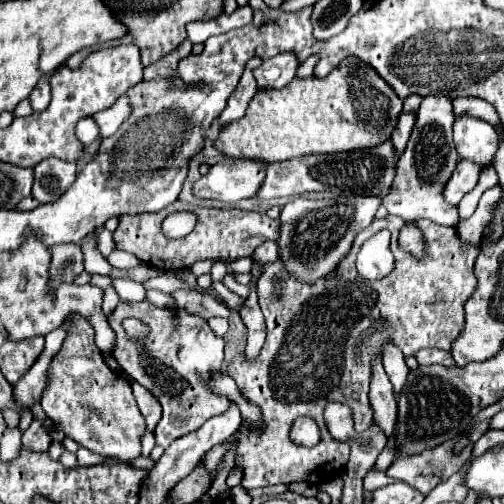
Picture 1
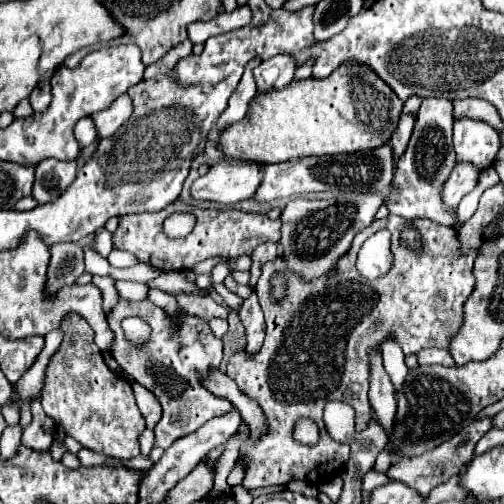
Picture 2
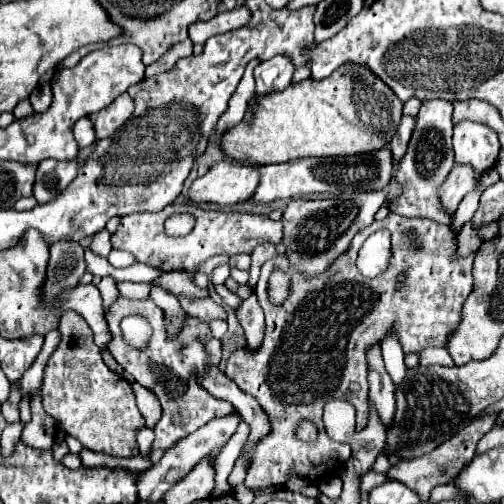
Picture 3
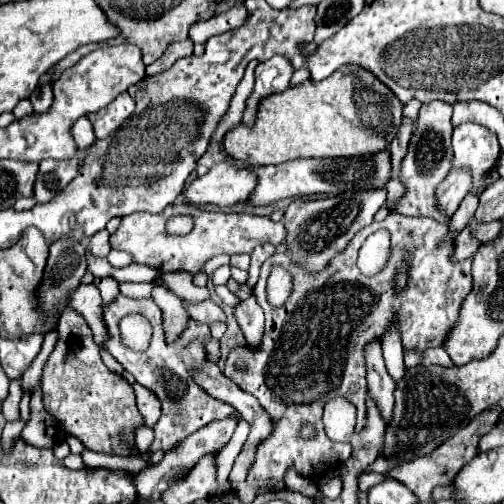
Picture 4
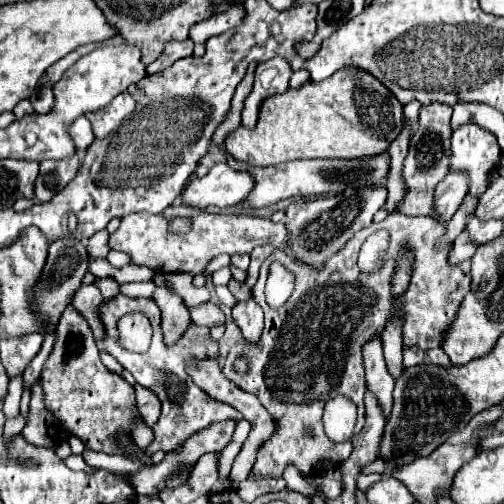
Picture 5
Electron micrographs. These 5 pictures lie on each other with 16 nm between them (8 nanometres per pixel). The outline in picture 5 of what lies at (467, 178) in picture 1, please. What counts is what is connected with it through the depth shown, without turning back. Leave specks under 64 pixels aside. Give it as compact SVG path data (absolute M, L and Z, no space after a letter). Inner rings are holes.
M450 172L436 188L436 212L444 218L450 220L452 214L458 210L462 204L464 196L468 194L468 180L460 176L460 172Z

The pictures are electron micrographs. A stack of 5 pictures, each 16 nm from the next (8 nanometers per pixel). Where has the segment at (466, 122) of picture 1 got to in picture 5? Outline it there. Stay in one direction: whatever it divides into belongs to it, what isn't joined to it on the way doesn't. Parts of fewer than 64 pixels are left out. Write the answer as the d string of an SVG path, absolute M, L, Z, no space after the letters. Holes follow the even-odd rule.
M464 124L464 128L456 128L452 134L452 170L466 170L470 174L470 194L480 196L486 190L486 178L488 174L498 166L500 160L500 146L496 136L488 132L486 128L480 128L478 124Z

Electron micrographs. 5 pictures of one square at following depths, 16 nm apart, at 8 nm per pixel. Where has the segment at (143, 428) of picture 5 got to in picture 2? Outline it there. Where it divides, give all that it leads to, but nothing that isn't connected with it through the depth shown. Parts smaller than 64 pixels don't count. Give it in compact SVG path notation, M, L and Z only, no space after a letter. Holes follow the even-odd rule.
M144 430L142 434L140 434L140 448L142 448L142 454L144 456L150 456L150 452L152 452L152 448L154 448L154 432L152 430Z

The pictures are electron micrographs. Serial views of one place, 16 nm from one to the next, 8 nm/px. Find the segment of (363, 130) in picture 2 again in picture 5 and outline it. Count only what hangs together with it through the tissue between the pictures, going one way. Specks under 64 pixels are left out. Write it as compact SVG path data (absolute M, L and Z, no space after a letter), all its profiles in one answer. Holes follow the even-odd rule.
M340 68L328 80L320 84L308 80L300 88L288 88L280 96L270 96L260 104L260 116L254 128L244 128L242 124L230 132L224 140L226 152L250 166L276 166L300 158L366 158L388 150L390 142L398 136L402 126L402 104L376 80L370 72L362 68Z

